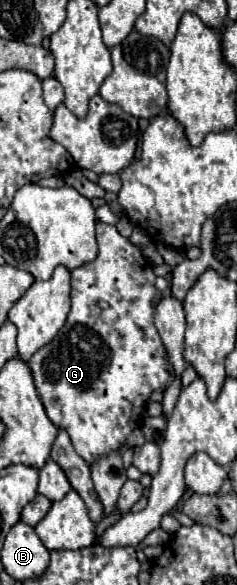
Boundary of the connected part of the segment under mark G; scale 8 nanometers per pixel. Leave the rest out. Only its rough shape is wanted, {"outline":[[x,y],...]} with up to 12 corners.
{"outline":[[115,226],[27,362],[91,466],[171,376],[151,262]]}

